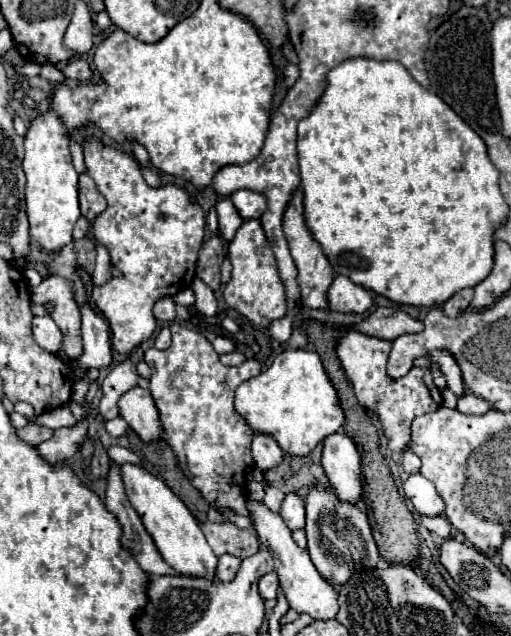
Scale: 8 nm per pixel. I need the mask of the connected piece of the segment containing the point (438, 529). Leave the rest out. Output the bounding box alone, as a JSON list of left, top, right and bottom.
[420,516,450,538]

